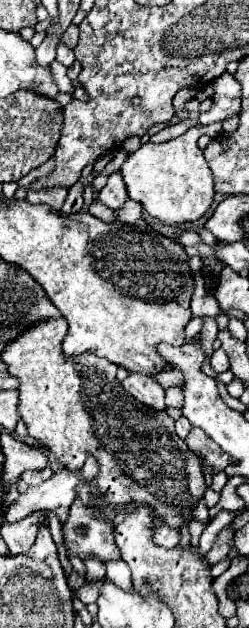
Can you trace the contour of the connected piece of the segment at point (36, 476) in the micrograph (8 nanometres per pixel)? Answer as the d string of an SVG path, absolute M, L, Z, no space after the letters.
M44 469L44 471L26 471L26 473L22 475L22 481L28 483L28 485L38 485L38 483L50 479L50 477L52 477L52 469Z

